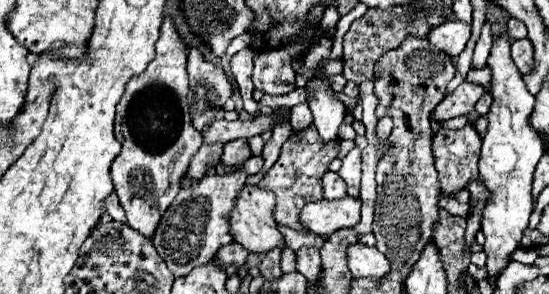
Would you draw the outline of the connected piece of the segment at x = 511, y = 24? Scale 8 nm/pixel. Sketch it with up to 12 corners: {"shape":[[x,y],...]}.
{"shape":[[518,19],[508,21],[508,35],[512,39],[526,37],[526,25]]}

